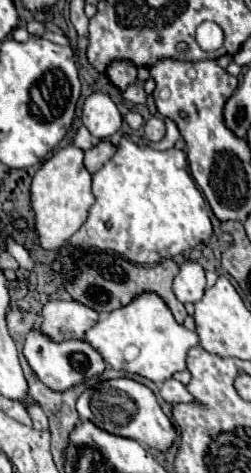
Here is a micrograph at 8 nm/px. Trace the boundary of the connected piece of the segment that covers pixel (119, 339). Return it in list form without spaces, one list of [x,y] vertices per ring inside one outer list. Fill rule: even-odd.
[[[142,293],[130,305],[108,313],[84,333],[84,341],[90,343],[112,369],[134,373],[154,383],[162,383],[176,371],[184,371],[188,349],[200,343],[194,331],[176,323],[168,305],[156,293]]]

